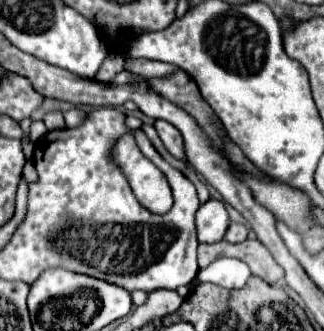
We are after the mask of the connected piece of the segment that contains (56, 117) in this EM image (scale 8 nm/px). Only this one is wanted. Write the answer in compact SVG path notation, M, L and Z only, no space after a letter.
M54 111L46 114L43 122L48 130L62 129L65 127L64 117L61 112Z

